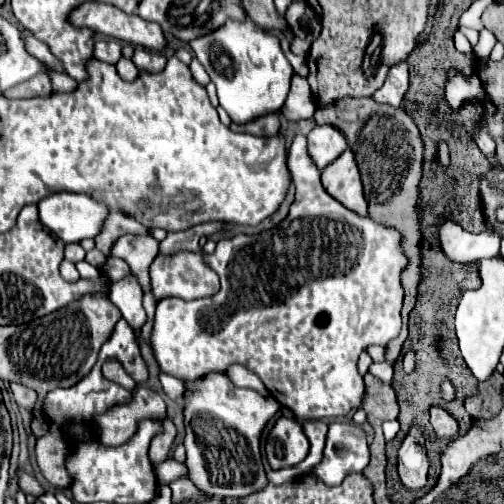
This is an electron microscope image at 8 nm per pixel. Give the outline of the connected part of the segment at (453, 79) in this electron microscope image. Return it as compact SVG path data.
M450 71L446 77L444 95L452 111L456 111L464 99L484 99L484 91L480 91L480 79L476 75L464 77L456 71Z

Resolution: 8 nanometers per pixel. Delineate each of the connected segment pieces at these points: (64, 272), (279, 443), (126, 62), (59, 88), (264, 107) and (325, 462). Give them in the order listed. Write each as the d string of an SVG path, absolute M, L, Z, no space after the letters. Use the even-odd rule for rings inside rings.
M62 261L62 263L60 263L60 277L62 277L64 281L78 281L78 279L80 279L74 263L70 263L70 261Z
M280 417L266 441L266 455L272 469L298 465L308 455L308 439L302 425L290 417Z
M124 57L116 63L116 71L118 71L118 75L120 75L124 81L134 81L134 79L138 77L136 65L134 65L130 59L124 59Z
M48 71L48 74L52 83L52 91L55 93L73 91L78 85L73 78L71 78L71 80L66 80L66 76L63 73Z
M246 19L244 23L228 21L224 27L220 27L220 31L194 39L190 45L196 59L210 75L210 81L216 85L220 105L234 123L250 123L282 109L294 69L284 57L278 37L266 33Z
M330 423L324 459L314 467L320 479L334 487L344 481L350 473L360 473L370 461L368 443L362 427L348 423Z

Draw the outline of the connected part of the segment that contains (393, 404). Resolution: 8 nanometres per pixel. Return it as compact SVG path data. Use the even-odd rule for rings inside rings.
M366 373L366 399L364 399L364 411L368 415L368 423L374 427L374 431L380 431L380 425L384 421L394 421L398 417L398 399L396 391L390 383L384 383L376 379L374 375Z

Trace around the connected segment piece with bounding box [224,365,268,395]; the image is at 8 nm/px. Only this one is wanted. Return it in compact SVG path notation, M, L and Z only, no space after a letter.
M230 365L228 369L224 369L224 375L228 375L228 379L236 387L248 387L248 389L258 391L260 395L268 395L268 389L260 383L260 379L252 371L248 371L246 367L242 367L242 365Z

